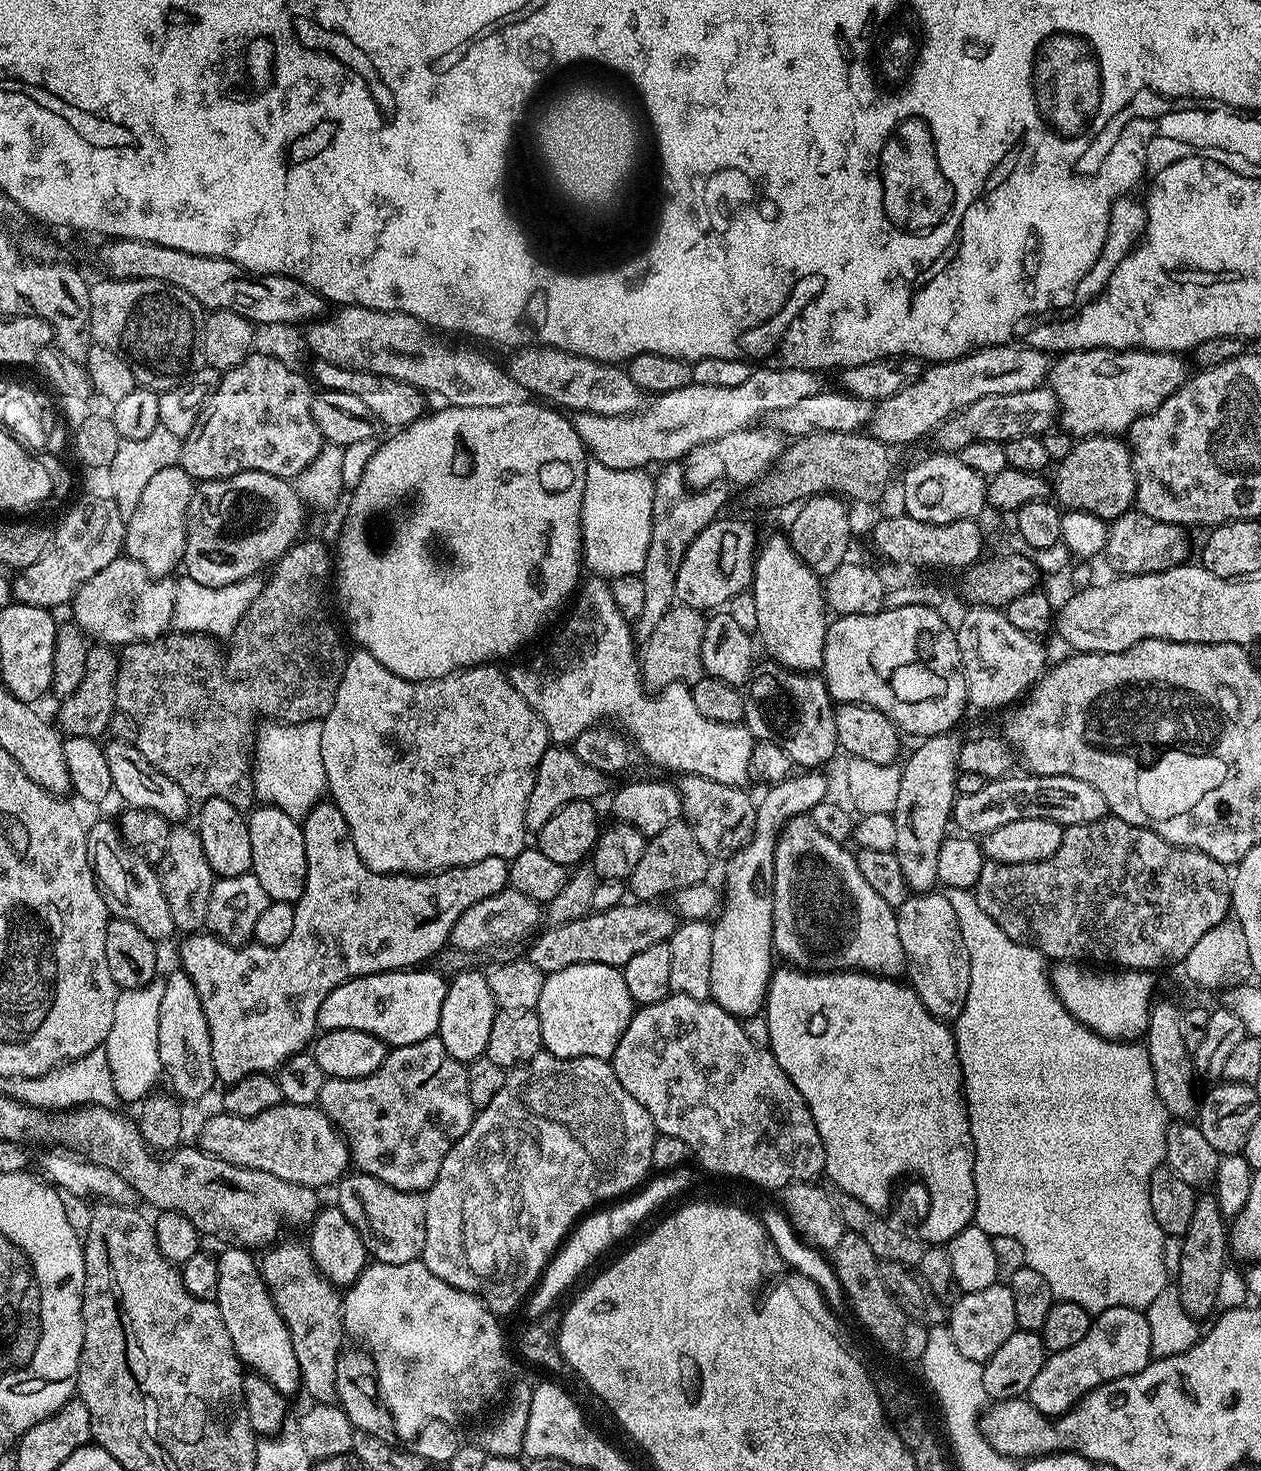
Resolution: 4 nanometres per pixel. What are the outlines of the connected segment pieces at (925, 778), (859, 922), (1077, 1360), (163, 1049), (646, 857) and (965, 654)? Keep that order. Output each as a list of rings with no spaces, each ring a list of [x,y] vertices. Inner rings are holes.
[[[943,732],[937,736],[921,739],[920,744],[912,752],[908,761],[903,761],[899,769],[901,782],[899,783],[898,802],[892,810],[894,817],[894,846],[898,866],[902,866],[902,875],[906,878],[909,889],[919,894],[935,889],[938,884],[938,850],[942,850],[942,842],[949,835],[952,807],[956,804],[958,795],[956,777],[958,775],[958,754],[960,753],[961,737],[952,732]]]
[[[805,814],[787,820],[784,828],[776,840],[774,850],[774,882],[772,883],[772,947],[775,955],[780,956],[781,961],[787,962],[791,967],[801,969],[809,974],[821,972],[870,972],[873,976],[887,976],[900,978],[905,975],[906,961],[902,950],[902,938],[898,938],[898,922],[896,921],[896,909],[891,908],[887,902],[878,895],[862,878],[862,870],[858,870],[858,862],[855,855],[845,845],[834,842],[834,838],[826,838],[818,826],[814,826],[811,815]]]
[[[1114,1306],[1110,1310],[1095,1313],[1090,1330],[1086,1330],[1086,1338],[1066,1350],[1051,1353],[1045,1359],[1042,1370],[1038,1370],[1034,1382],[1030,1382],[1026,1399],[1043,1416],[1062,1416],[1087,1392],[1092,1392],[1111,1380],[1138,1374],[1152,1359],[1147,1315],[1139,1308]]]
[[[175,970],[163,981],[162,1006],[158,1006],[158,1058],[165,1077],[172,1079],[171,1091],[181,1101],[200,1100],[218,1081],[214,1070],[210,1030],[198,990],[182,970]]]
[[[678,819],[662,834],[651,837],[644,845],[642,858],[638,858],[638,866],[629,874],[626,881],[626,888],[632,892],[637,901],[656,902],[660,896],[671,897],[673,893],[682,890],[684,887],[705,883],[708,872],[709,853],[698,846],[698,838],[694,838],[692,827],[683,819]]]
[[[969,607],[955,634],[960,669],[964,671],[968,702],[973,709],[1015,705],[1046,671],[1048,656],[1044,644],[1029,632],[1018,630],[999,608]]]

